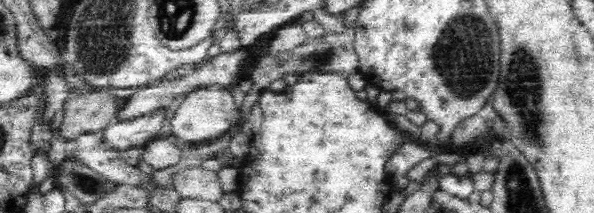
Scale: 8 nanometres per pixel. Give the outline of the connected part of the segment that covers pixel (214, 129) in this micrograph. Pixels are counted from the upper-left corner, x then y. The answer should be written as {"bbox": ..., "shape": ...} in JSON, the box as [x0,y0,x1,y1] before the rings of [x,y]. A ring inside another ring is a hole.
{"bbox":[170,85,237,145],"shape":[[[233,85],[227,89],[217,89],[217,91],[201,89],[187,94],[176,109],[173,117],[171,117],[170,123],[172,126],[173,137],[177,137],[177,139],[181,139],[181,141],[185,141],[185,143],[194,145],[201,142],[211,141],[231,129],[231,127],[235,125],[232,115],[237,108],[235,102],[233,102],[233,97],[231,96],[231,89],[229,88],[233,89]]]}

